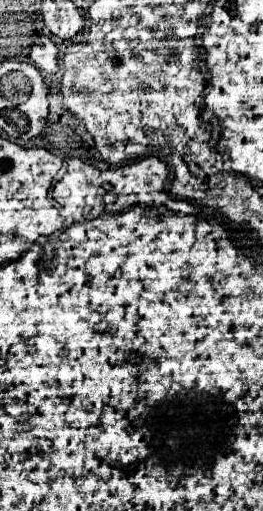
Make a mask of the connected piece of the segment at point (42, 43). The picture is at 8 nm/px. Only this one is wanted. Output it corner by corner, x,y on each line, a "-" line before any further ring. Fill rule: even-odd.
48,36
36,38
36,42
30,48
30,58
32,58
34,66
48,74
58,72
58,54
60,54
58,46

